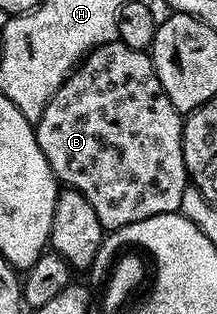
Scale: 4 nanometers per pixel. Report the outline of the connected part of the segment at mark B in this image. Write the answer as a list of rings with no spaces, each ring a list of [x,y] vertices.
[[[109,41],[98,49],[93,49],[83,58],[80,65],[69,74],[67,80],[51,95],[51,99],[45,104],[43,115],[35,122],[37,130],[37,142],[47,155],[47,163],[53,174],[57,176],[62,186],[77,189],[95,207],[95,215],[99,215],[99,223],[102,230],[112,231],[122,229],[131,223],[139,223],[139,219],[151,219],[155,215],[164,213],[175,213],[180,210],[183,191],[187,188],[187,174],[185,172],[185,160],[183,159],[183,139],[181,138],[181,127],[183,124],[182,114],[177,112],[171,99],[167,99],[167,91],[163,91],[163,83],[159,83],[159,75],[155,75],[152,56],[140,49],[127,47],[122,41]]]

